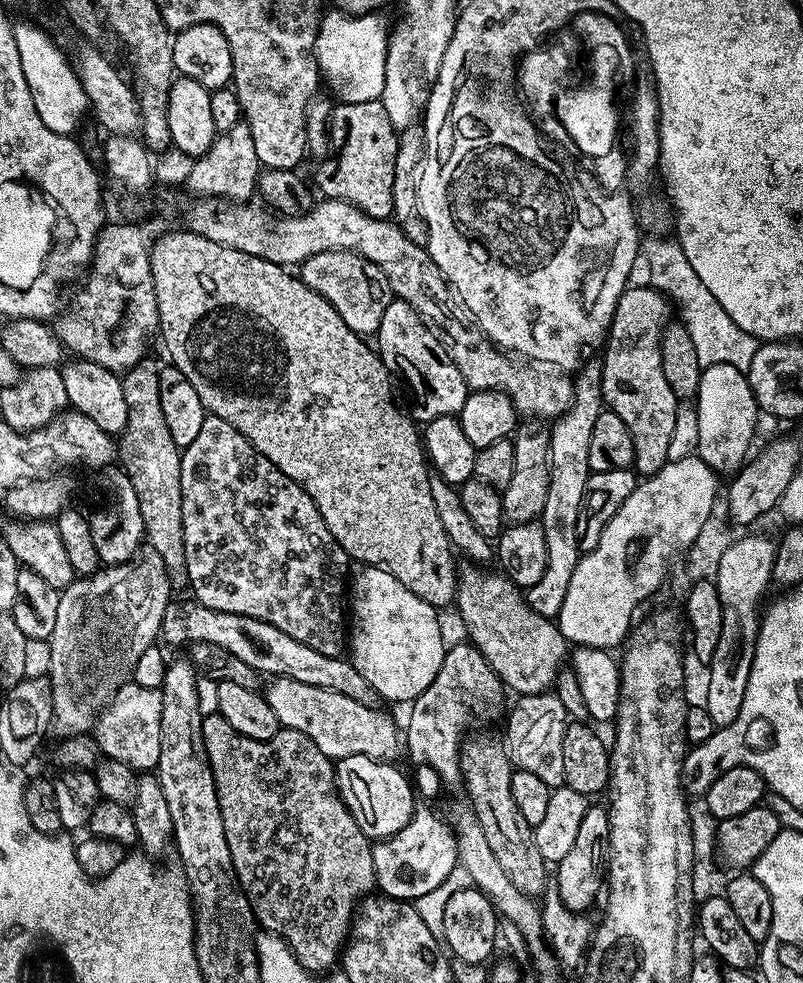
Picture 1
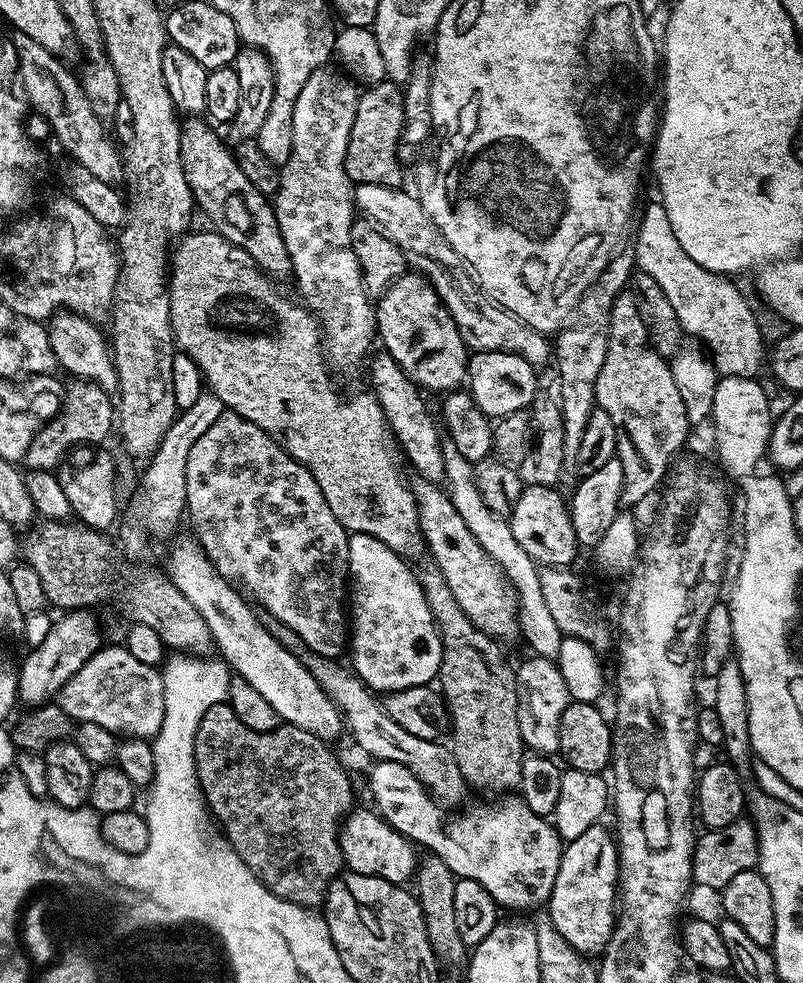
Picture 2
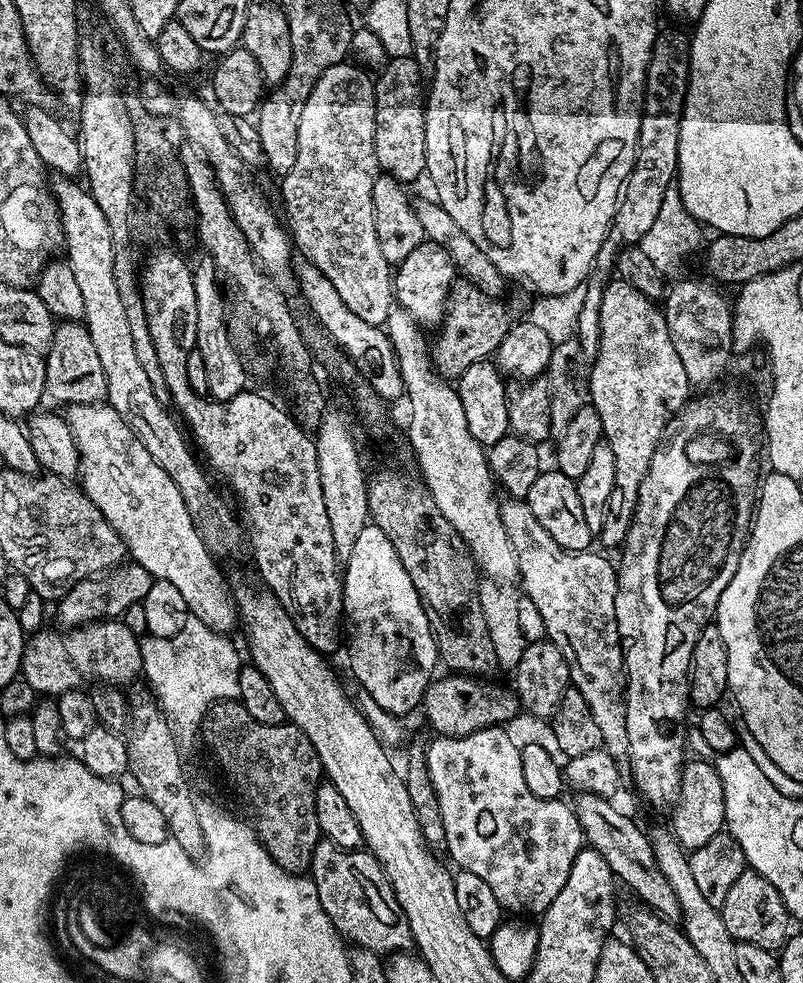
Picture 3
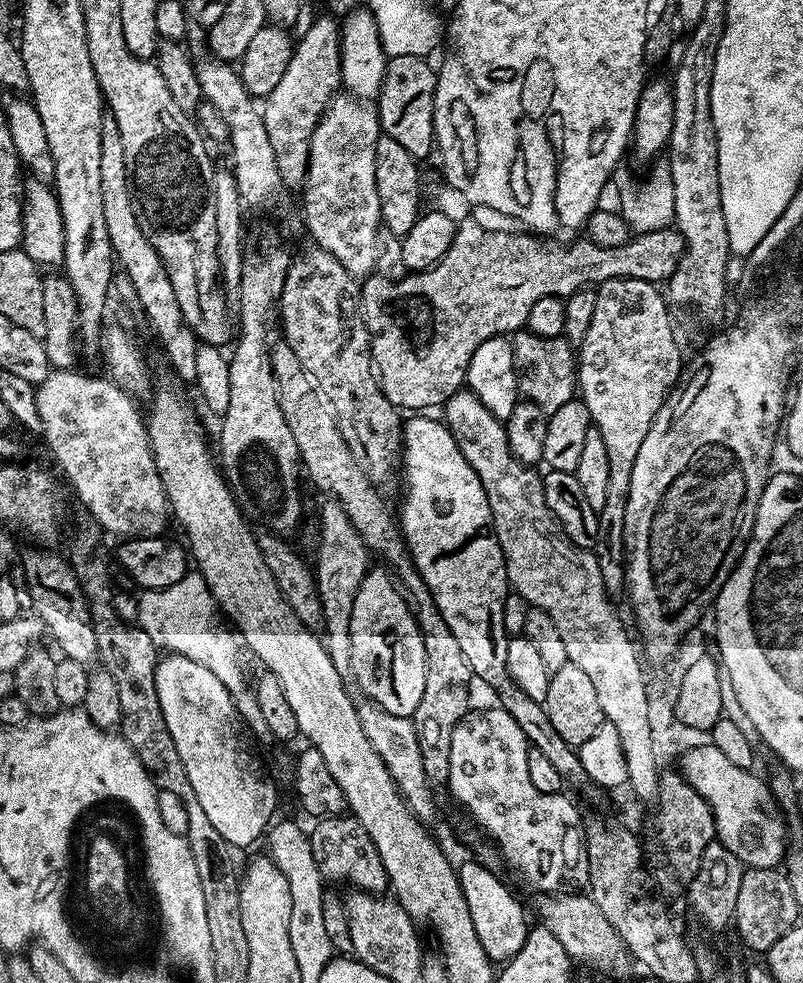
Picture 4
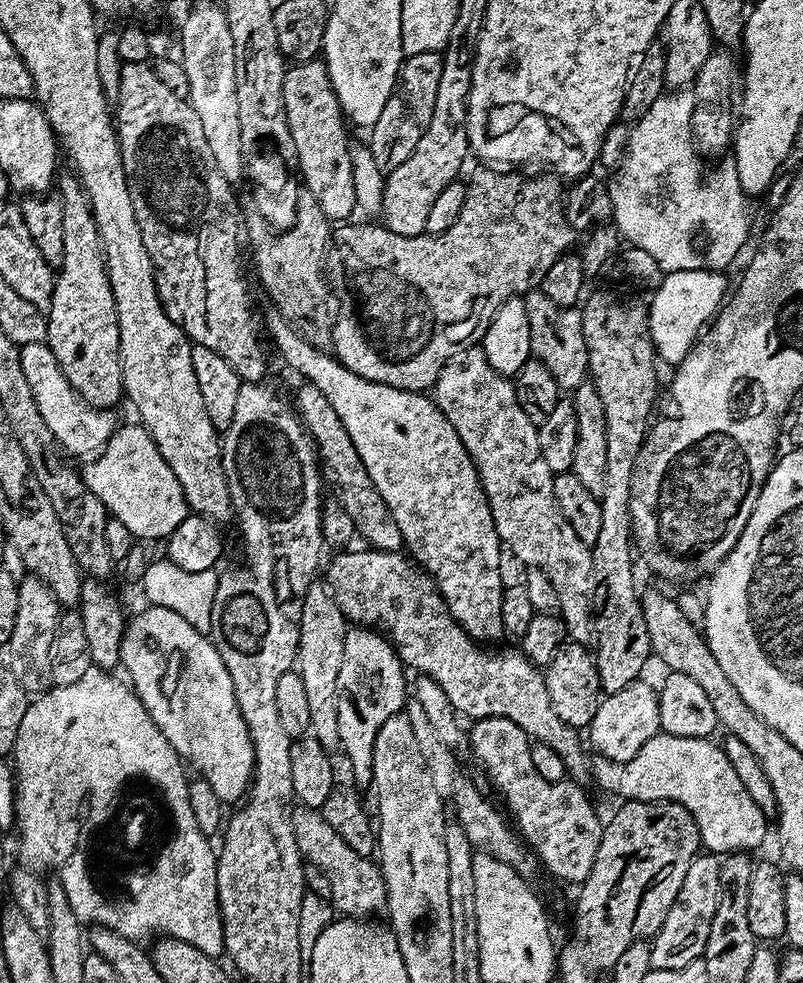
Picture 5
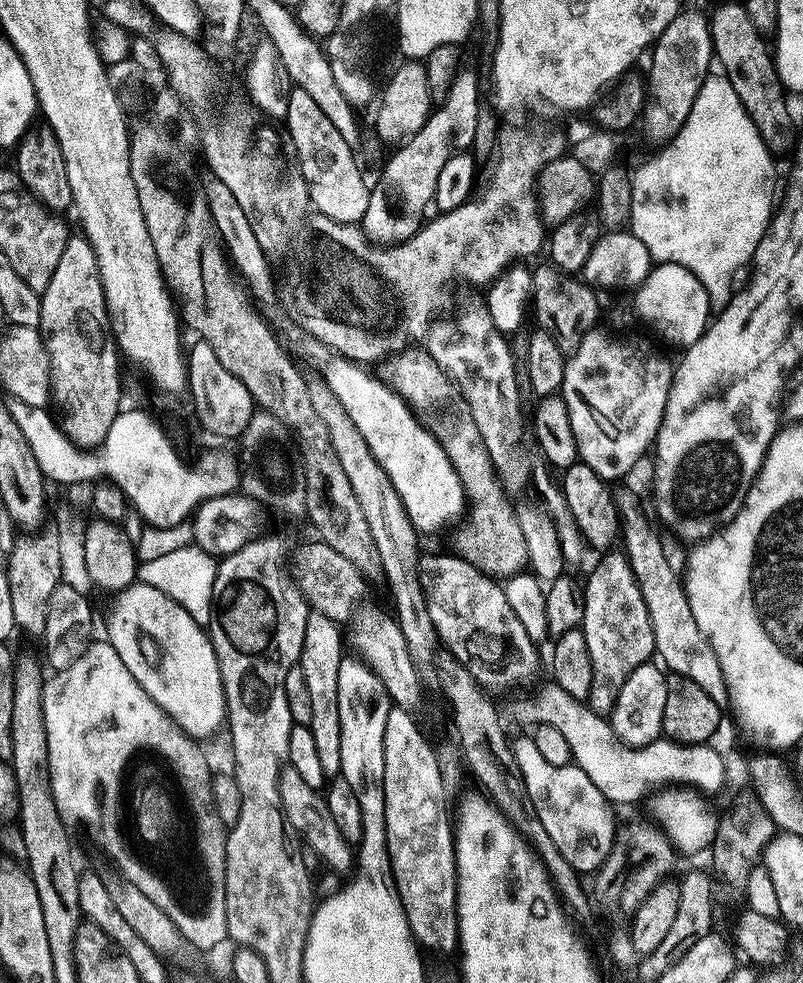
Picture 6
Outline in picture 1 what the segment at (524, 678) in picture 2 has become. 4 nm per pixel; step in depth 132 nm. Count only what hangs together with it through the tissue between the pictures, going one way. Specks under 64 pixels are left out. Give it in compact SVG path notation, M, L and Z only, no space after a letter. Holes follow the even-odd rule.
M552 690L520 696L517 701L508 716L508 733L502 736L509 760L521 772L538 774L538 778L542 778L548 788L561 787L564 784L562 742L564 731L570 723L568 711Z

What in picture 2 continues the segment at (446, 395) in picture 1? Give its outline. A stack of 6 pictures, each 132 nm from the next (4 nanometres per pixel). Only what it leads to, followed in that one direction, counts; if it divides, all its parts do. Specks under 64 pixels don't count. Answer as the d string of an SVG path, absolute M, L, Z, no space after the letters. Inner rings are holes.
M415 270L405 271L404 275L399 276L384 291L384 295L379 297L375 310L376 331L379 343L384 343L383 351L394 358L398 366L416 384L416 387L420 390L429 388L432 392L447 394L459 389L465 383L470 349L464 344L462 334L459 333L459 328L455 324L455 319L451 316L450 310L441 300L435 286L425 275L421 275Z

